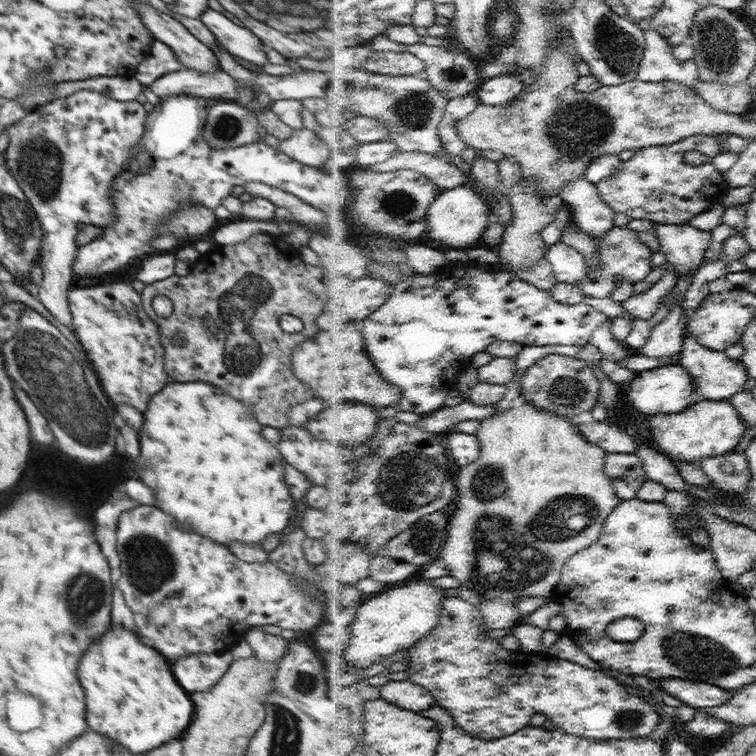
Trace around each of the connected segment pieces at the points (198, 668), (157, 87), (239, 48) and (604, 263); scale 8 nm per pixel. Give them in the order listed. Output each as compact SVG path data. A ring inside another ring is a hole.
M231 651L196 653L174 662L174 676L184 690L205 691L214 686L233 661Z
M183 68L156 79L152 84L143 86L159 97L170 95L194 95L202 98L236 100L240 94L240 83L221 69L217 72L196 72Z
M210 8L201 14L199 19L214 33L216 41L233 56L254 63L258 67L269 62L262 40L247 27L235 24L223 13Z
M627 226L614 227L602 239L596 238L596 242L600 248L600 265L591 268L588 277L580 285L586 296L594 297L596 301L597 298L610 297L618 282L625 280L636 286L640 282L644 283L654 272L654 252Z

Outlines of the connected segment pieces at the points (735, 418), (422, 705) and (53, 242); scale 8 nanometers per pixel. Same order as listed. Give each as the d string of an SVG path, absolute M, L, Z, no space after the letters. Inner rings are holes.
M699 398L684 412L654 415L651 436L658 450L668 454L676 462L686 460L701 463L706 457L725 455L736 450L748 428L748 421L731 399Z
M408 678L405 681L389 681L381 687L381 696L394 704L415 711L428 711L437 704L430 689Z
M88 89L78 90L66 98L52 99L44 103L16 124L4 128L8 135L8 148L4 150L6 167L34 207L42 226L41 258L39 264L44 273L38 290L38 301L64 326L74 331L72 314L68 307L68 284L72 280L72 263L76 259L76 236L79 228L86 224L99 227L114 225L117 208L114 198L114 177L130 161L130 155L138 151L138 141L145 131L146 115L149 107L138 101L120 102L106 95Z

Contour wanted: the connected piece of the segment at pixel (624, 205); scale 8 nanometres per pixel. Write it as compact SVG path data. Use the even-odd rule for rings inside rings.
M694 135L682 142L640 149L622 164L620 172L598 184L599 191L617 212L624 212L632 218L685 225L726 198L729 181L714 163L722 153L722 142L711 135ZM692 150L710 156L713 161L698 166L688 164L686 154Z

